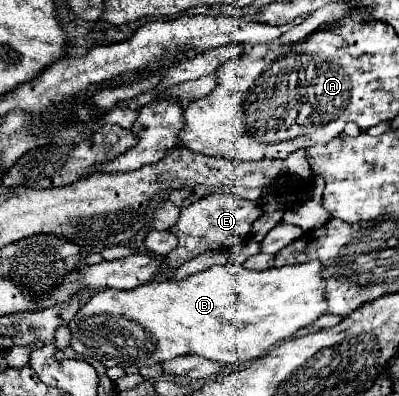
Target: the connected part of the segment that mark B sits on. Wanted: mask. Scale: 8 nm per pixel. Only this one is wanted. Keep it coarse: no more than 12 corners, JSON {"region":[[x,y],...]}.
{"region":[[321,262],[95,292],[71,348],[111,366],[259,358],[325,314]]}

